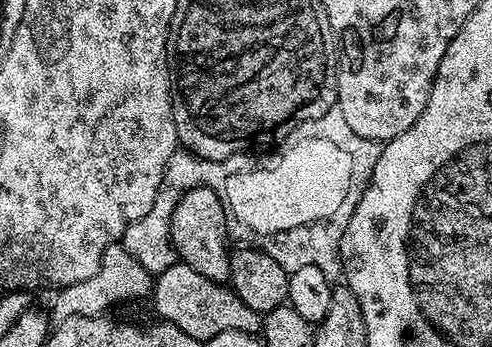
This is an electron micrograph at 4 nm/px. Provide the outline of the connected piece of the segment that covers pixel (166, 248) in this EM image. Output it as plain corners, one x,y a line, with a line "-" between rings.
336,106
327,110
323,118
315,118
298,124
289,133
287,143
289,143
289,148
283,149
282,152
273,152
270,156
257,156
254,160
244,160
246,157
238,154
230,156
228,160
218,162
203,160
188,150
174,152
163,174
161,188
157,191
155,206
151,206
151,210
142,220
135,222
125,231
123,243
131,254
131,258
135,258
139,266
143,266
148,272
154,274
160,274
163,270
178,263
177,251
169,242
171,214
177,205
178,196
202,186
217,191
217,195
224,200
226,209
236,223
238,220
239,223
246,224
259,234
279,227
293,227
293,224
318,219
320,216
328,215
331,211
339,214
339,222
344,226
351,218
357,203
361,201
361,195
368,188
369,181
373,178
375,162
379,162
382,145
376,140
359,138
359,134
355,134
355,130
351,130
350,124
343,118
343,110
339,110

